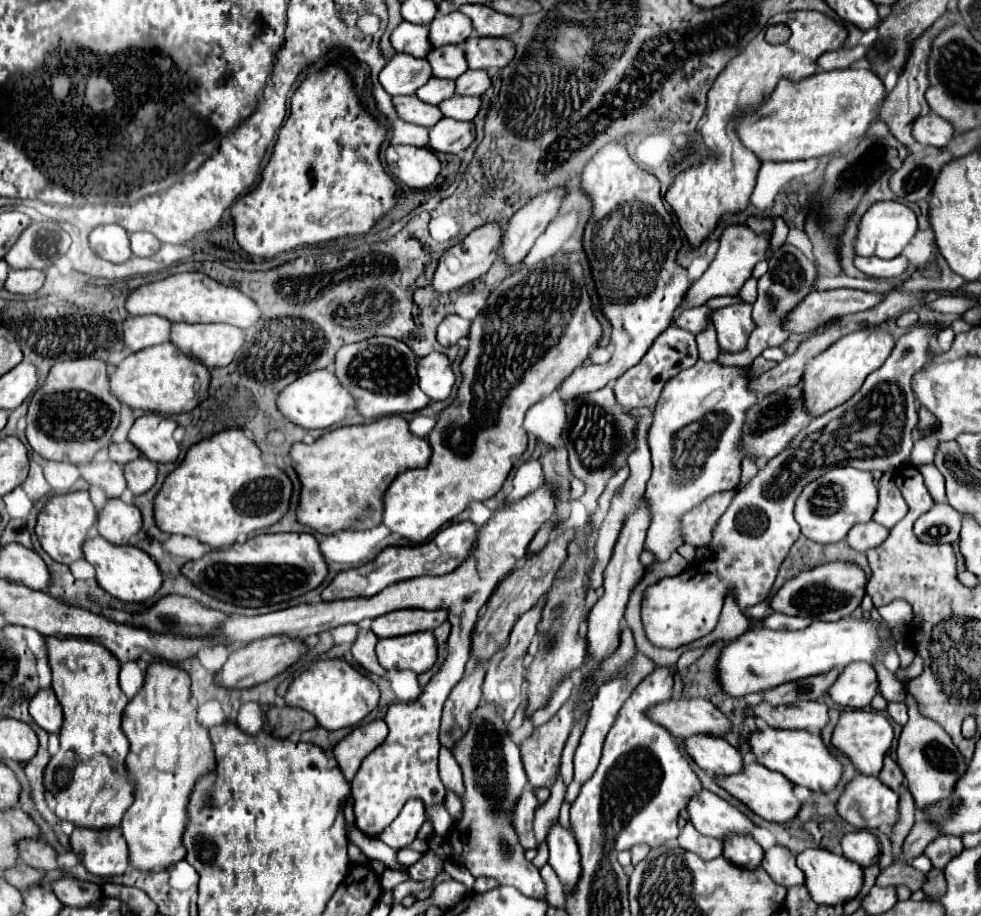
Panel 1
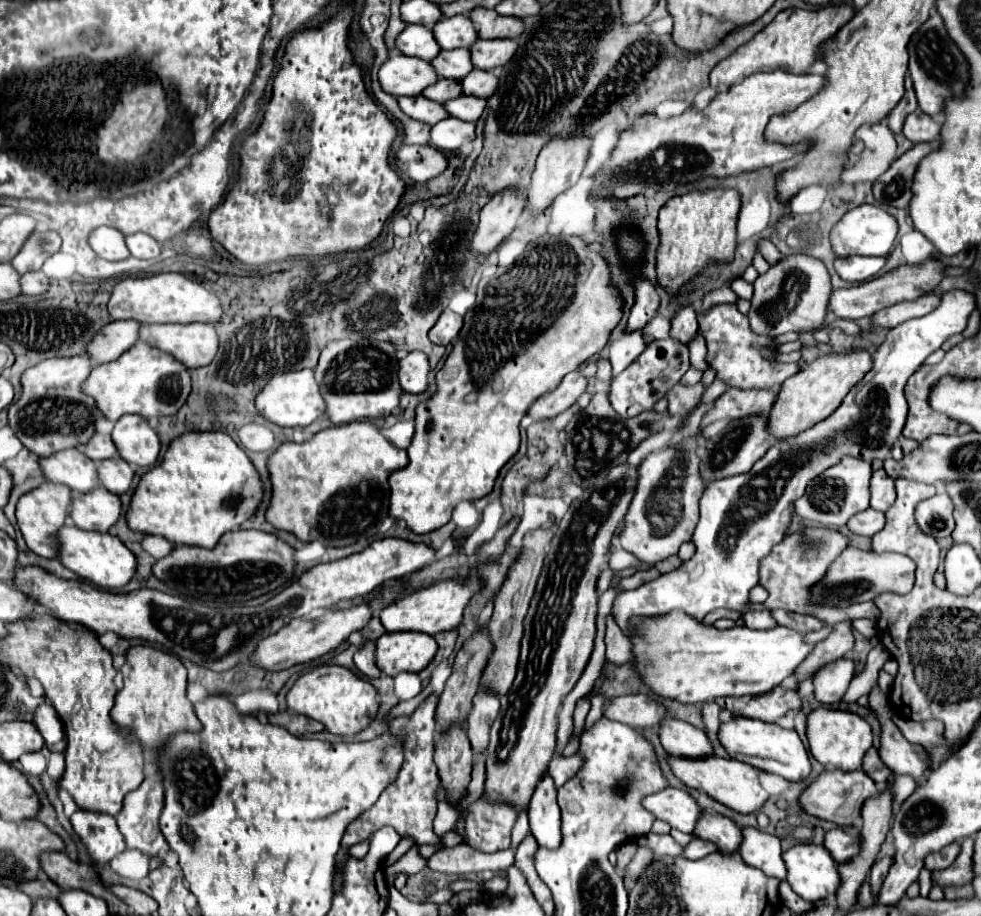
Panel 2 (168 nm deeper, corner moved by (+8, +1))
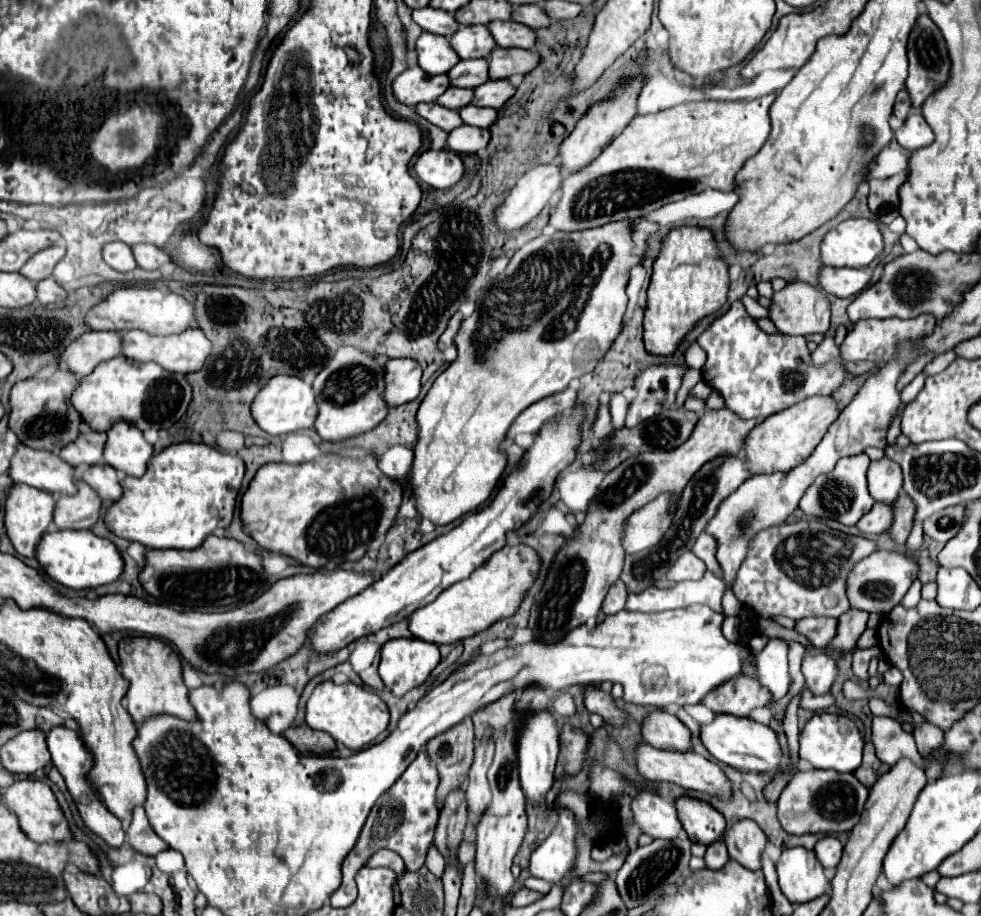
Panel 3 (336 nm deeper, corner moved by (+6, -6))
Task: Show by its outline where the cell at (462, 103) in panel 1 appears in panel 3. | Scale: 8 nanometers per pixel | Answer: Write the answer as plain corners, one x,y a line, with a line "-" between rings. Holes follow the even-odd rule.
467,104
467,106
459,108
459,116
469,126
489,128
489,124
493,124
493,120
497,116
497,110
493,110
493,108
479,108
479,106

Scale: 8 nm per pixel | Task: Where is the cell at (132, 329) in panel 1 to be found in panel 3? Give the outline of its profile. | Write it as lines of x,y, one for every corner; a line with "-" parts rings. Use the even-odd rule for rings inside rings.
87,332
65,348
61,362
65,362
71,372
87,376
97,364
117,358
121,354
121,342
119,332

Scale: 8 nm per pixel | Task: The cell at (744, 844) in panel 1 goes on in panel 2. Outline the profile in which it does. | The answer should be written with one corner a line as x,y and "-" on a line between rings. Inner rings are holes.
703,811
703,817
699,817
699,825
695,825
695,835
705,841
713,841
719,851
733,853
741,845
741,829
723,815

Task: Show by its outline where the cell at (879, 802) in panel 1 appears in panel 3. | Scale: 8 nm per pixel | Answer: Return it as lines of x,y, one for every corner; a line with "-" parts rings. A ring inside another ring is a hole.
805,770
797,772
777,800
777,816
781,826
789,834
807,834
807,832
847,832
851,830
861,816
869,788
863,786
855,774
839,774
833,770

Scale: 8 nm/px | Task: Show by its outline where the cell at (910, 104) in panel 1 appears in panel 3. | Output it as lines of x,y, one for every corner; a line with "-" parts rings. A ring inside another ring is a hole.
903,88
903,90
897,94
897,102
895,102
895,116
897,116
899,120
905,120
905,118
909,116
909,112
911,112
911,98
909,98
907,90

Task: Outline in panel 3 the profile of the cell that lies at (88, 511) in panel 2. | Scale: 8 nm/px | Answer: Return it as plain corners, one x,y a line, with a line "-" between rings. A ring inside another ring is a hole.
83,480
77,496
61,496
57,500
57,508
53,512
53,524
57,528
71,528
71,530
91,530
101,512
101,496
93,492

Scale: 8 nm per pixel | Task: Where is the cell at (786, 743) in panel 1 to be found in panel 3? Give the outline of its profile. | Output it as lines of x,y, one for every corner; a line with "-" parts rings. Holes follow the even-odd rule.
717,714
711,724
701,726
701,740
709,754
733,768
747,770
747,772
771,772
779,768
779,758
781,758
781,744
777,734
755,720
741,720
735,716
721,716

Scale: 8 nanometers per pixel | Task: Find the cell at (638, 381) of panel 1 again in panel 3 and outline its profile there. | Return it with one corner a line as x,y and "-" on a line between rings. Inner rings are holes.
657,364
641,370
633,384
637,396
629,404
625,426
633,428
639,422
669,410
675,404
685,372
687,368
675,364

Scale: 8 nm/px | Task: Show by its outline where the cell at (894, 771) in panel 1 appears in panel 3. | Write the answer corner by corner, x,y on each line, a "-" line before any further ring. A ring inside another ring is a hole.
871,742
865,744
865,750
863,750
863,762
861,766
855,770
855,776
867,786
871,788
879,776
883,776
885,772
889,770
887,764
883,764
877,756
875,756
875,748

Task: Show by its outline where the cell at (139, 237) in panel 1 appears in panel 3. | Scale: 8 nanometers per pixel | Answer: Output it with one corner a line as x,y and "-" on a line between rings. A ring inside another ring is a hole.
135,244
129,246
131,248
131,254
133,258
137,260
137,264
145,270
157,270
161,268
165,262
169,262
171,258
154,244

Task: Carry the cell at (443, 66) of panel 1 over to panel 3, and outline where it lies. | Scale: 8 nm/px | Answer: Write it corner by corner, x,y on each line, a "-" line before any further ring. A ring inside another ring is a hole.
475,58
475,60
459,60
449,72
451,86
457,88
475,88
481,86
483,82
489,80
489,64
485,58

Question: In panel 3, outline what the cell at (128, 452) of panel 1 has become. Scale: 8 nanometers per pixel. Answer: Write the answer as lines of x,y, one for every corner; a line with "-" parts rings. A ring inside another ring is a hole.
85,432
73,444
67,444
61,450
63,460
69,460
73,466
93,466
103,462
107,436
101,432

